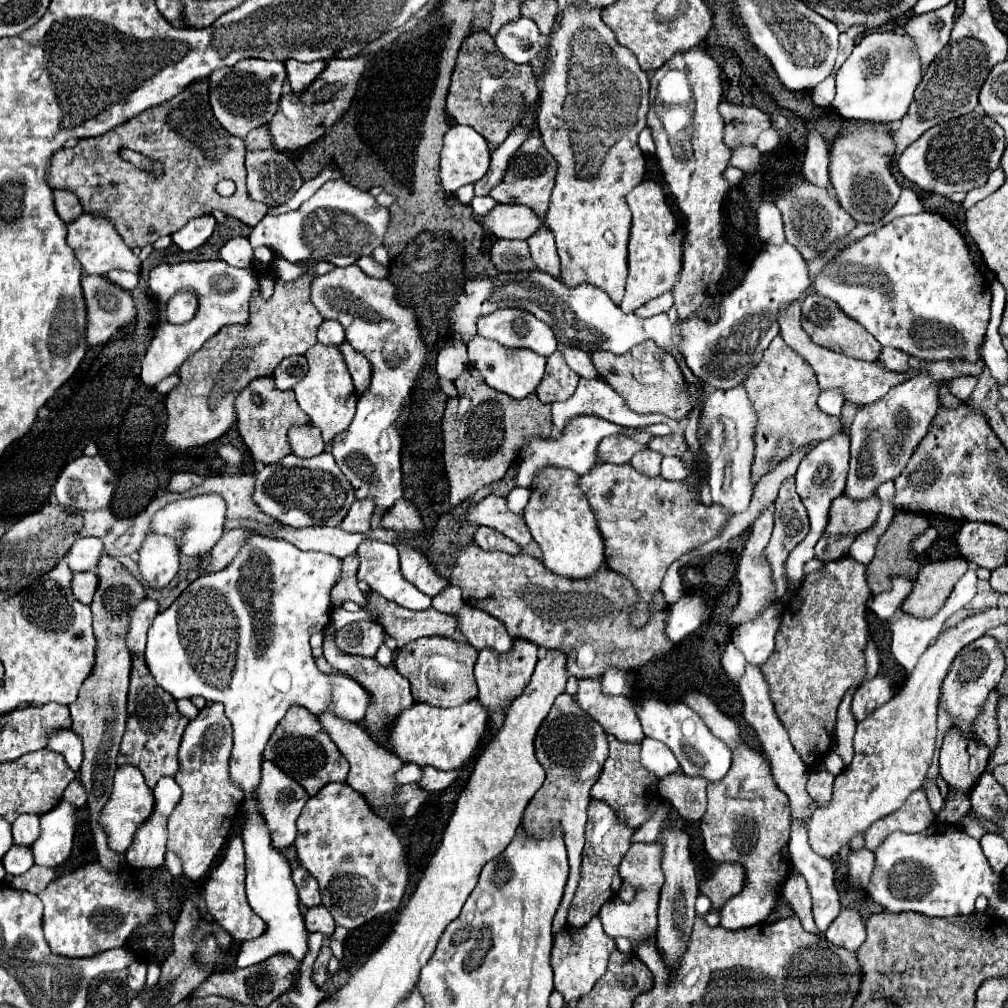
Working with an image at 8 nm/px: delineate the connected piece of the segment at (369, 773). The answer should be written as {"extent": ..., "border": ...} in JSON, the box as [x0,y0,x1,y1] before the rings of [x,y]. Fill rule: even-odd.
{"extent":[317,711,403,813],"border":[[[325,711],[321,715],[317,715],[317,721],[321,723],[321,727],[329,733],[331,741],[337,745],[337,749],[343,753],[343,757],[349,761],[351,769],[349,769],[349,775],[347,775],[347,783],[363,793],[363,797],[367,799],[367,803],[371,805],[371,809],[377,813],[377,809],[381,809],[381,805],[385,805],[387,801],[393,801],[393,791],[395,787],[399,787],[395,781],[393,781],[393,773],[397,773],[401,767],[403,767],[403,761],[393,755],[393,753],[387,753],[385,747],[379,747],[365,729],[361,729],[357,723],[349,723],[341,717],[337,717],[335,713],[331,711]]]}

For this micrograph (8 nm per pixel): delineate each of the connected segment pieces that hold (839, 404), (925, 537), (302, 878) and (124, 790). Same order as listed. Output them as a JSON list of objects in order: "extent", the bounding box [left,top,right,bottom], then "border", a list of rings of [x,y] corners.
[{"extent":[818,389,844,417],"border":[[[829,389],[829,391],[821,391],[821,395],[818,397],[818,406],[825,413],[840,417],[844,401],[841,391]]]},{"extent":[913,527,937,557],"border":[[[929,527],[929,529],[915,541],[915,545],[913,545],[917,557],[919,557],[921,553],[925,553],[925,551],[931,547],[931,543],[933,543],[935,539],[937,539],[937,531],[935,531],[935,527]]]},{"extent":[293,865,321,907],"border":[[[301,865],[293,869],[293,883],[295,883],[297,891],[299,891],[299,901],[301,901],[305,907],[321,905],[321,895],[319,895],[317,881],[315,881],[315,877],[311,877]]]},{"extent":[99,765,153,853],"border":[[[123,765],[117,769],[113,777],[113,788],[109,801],[100,813],[99,823],[107,827],[109,847],[117,853],[125,853],[135,837],[135,829],[141,827],[143,821],[153,813],[153,791],[147,787],[143,773],[131,765]]]}]

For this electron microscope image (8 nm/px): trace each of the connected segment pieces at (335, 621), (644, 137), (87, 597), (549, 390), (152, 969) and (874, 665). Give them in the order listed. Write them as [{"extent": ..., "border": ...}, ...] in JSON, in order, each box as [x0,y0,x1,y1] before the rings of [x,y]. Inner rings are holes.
[{"extent":[331,608,377,630],"border":[[[344,608],[336,609],[331,614],[331,622],[334,625],[336,630],[341,629],[347,625],[347,622],[355,622],[355,621],[370,621],[370,622],[377,622],[375,621],[365,609],[360,609],[357,612],[348,612]]]},{"extent":[639,129,655,155],"border":[[[643,129],[643,131],[641,131],[641,135],[639,135],[639,147],[641,147],[641,151],[647,153],[647,155],[651,155],[651,153],[655,151],[655,143],[653,143],[653,139],[651,139],[651,131],[649,131],[649,129]]]},{"extent":[71,571,99,605],"border":[[[91,571],[75,573],[75,575],[73,575],[73,581],[71,581],[73,595],[75,595],[81,603],[89,605],[91,599],[93,599],[93,595],[95,595],[95,589],[97,589],[97,579],[99,579],[99,577],[97,577],[95,573],[91,573]]]},{"extent":[537,363,579,403],"border":[[[561,363],[561,367],[555,371],[555,375],[545,373],[541,385],[537,387],[537,397],[541,403],[555,403],[555,401],[565,401],[577,387],[579,377],[577,373],[573,373],[569,369],[569,379],[563,373],[565,363]]]},{"extent":[145,963,161,989],"border":[[[155,963],[147,965],[145,989],[153,989],[153,986],[155,986],[159,981],[160,975],[161,975],[160,965],[155,965]]]},{"extent":[865,637,879,679],"border":[[[869,637],[867,645],[865,645],[865,663],[867,663],[867,675],[865,679],[871,679],[877,675],[877,669],[879,669],[879,655],[877,655],[877,647],[873,643],[873,639]]]}]

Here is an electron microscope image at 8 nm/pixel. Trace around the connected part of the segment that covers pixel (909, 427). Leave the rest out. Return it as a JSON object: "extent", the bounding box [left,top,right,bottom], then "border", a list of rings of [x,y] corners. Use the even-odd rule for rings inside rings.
{"extent":[843,373,939,501],"border":[[[921,373],[893,387],[881,401],[859,409],[849,429],[851,469],[843,493],[849,499],[863,501],[873,497],[881,483],[895,481],[909,463],[919,441],[925,437],[937,409],[939,409],[939,385],[927,373]]]}

